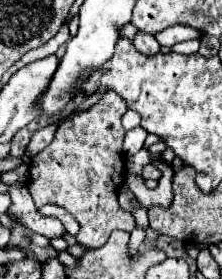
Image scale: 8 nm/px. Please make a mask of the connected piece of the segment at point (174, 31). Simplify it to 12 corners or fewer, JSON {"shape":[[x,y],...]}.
{"shape":[[173,25],[155,33],[159,45],[197,39],[199,33],[185,25]]}

